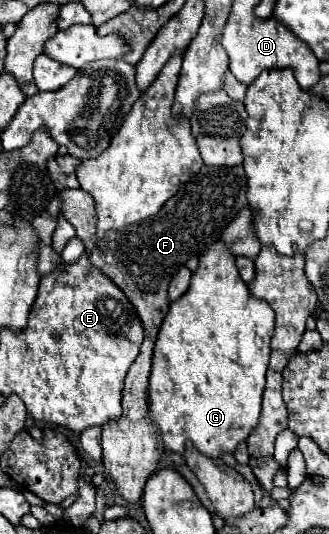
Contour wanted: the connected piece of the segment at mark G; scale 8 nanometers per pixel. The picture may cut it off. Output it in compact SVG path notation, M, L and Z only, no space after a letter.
M207 253L207 257L201 257L199 267L191 277L191 289L179 301L171 303L153 349L147 405L149 421L157 429L165 451L183 455L185 441L191 439L193 447L199 447L203 455L219 459L225 453L233 453L239 443L247 441L259 423L273 325L273 309L265 301L251 297L249 287L239 277L231 253Z

